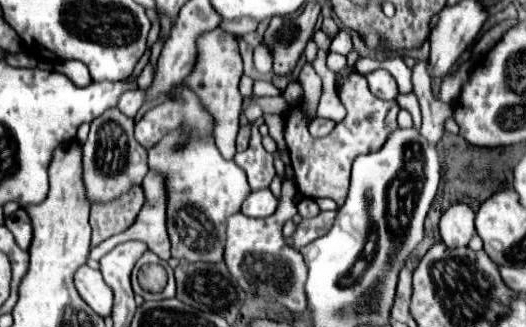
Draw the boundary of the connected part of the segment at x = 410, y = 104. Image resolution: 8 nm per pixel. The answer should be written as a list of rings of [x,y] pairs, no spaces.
[[[400,94],[400,96],[396,98],[396,102],[412,114],[412,118],[414,118],[414,128],[420,128],[420,120],[422,120],[422,116],[420,116],[420,106],[418,106],[416,96],[414,96],[414,94],[408,94],[408,96]]]

